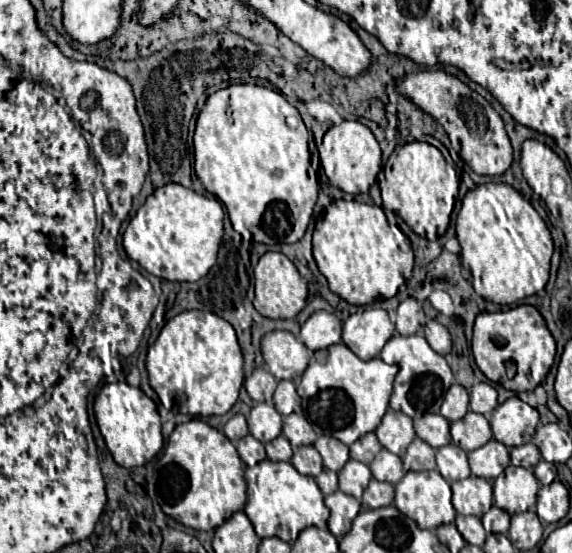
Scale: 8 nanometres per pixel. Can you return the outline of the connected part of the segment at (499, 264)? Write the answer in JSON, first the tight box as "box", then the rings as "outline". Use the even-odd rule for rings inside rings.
{"box":[456,183,554,305],"outline":[[[504,183],[480,185],[466,193],[456,219],[462,265],[472,271],[474,291],[496,305],[512,305],[544,289],[554,244],[538,211]]]}

